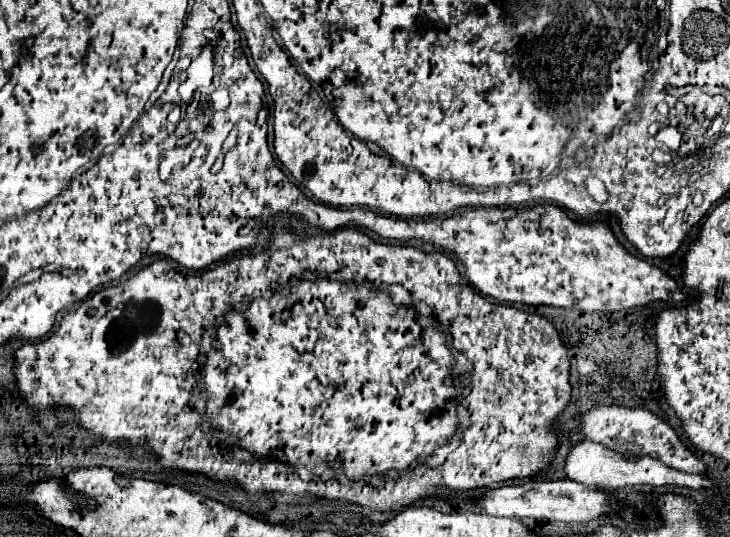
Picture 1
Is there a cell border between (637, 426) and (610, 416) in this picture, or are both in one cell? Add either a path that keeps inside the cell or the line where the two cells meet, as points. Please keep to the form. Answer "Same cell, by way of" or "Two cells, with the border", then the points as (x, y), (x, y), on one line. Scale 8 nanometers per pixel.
Same cell, by way of (636, 422)

